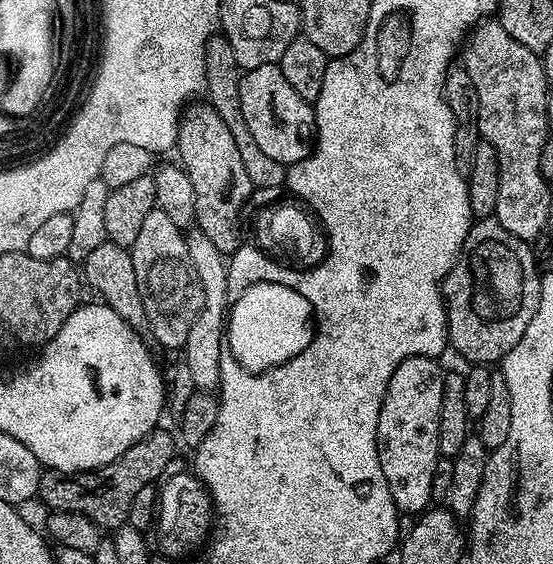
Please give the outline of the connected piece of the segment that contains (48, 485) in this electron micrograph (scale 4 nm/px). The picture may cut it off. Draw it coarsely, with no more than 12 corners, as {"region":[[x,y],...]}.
{"region":[[157,427],[100,469],[41,476],[39,500],[115,531],[178,453]]}

